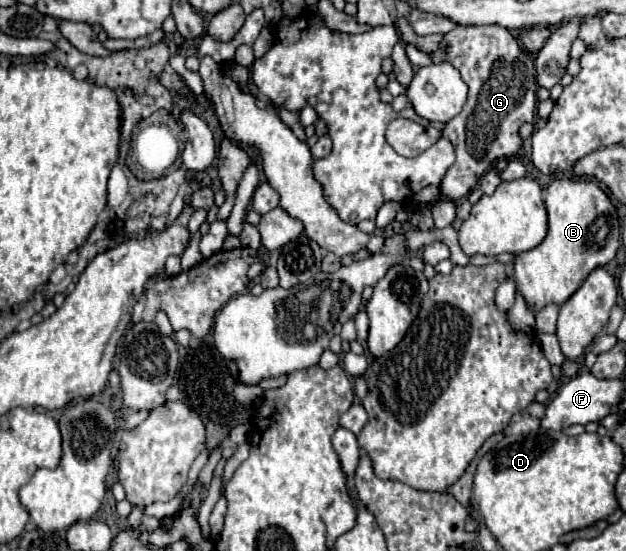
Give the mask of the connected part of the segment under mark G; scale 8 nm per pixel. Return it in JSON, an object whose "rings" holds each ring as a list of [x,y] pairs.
{"rings":[[[455,26],[443,36],[431,60],[451,62],[469,86],[467,104],[443,130],[443,136],[455,146],[457,160],[441,182],[441,196],[461,200],[499,158],[509,158],[523,146],[519,128],[525,122],[533,122],[537,114],[535,64],[517,36],[501,26]]]}

